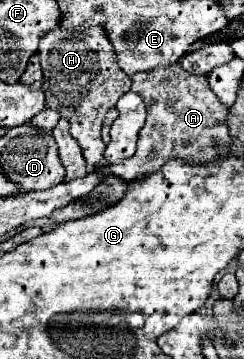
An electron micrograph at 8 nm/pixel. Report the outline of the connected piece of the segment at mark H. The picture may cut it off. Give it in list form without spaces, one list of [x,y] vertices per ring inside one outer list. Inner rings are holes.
[[[104,25],[90,29],[56,27],[40,39],[38,57],[44,71],[42,91],[46,95],[46,107],[58,111],[70,123],[70,135],[80,143],[90,169],[98,163],[106,163],[104,141],[100,137],[102,121],[106,111],[114,107],[116,97],[130,91],[132,79],[118,67],[118,55]]]

